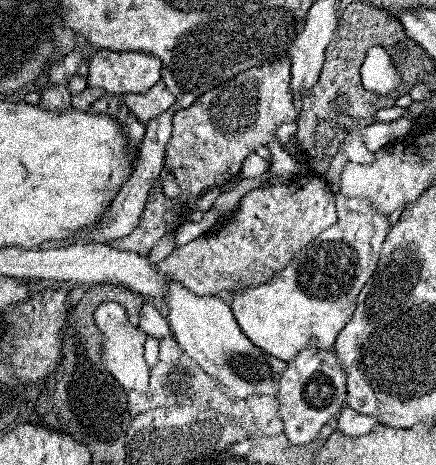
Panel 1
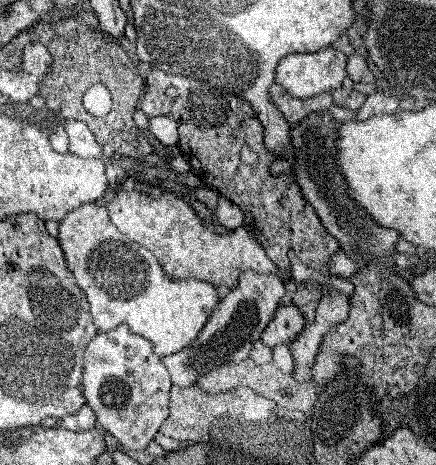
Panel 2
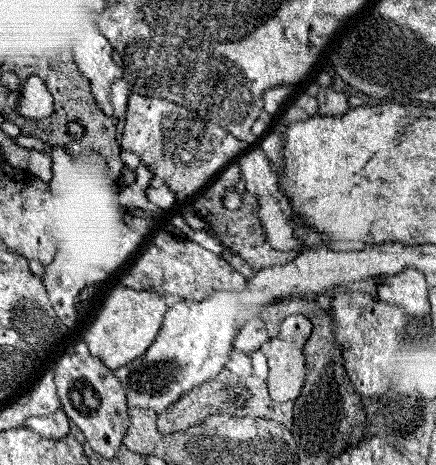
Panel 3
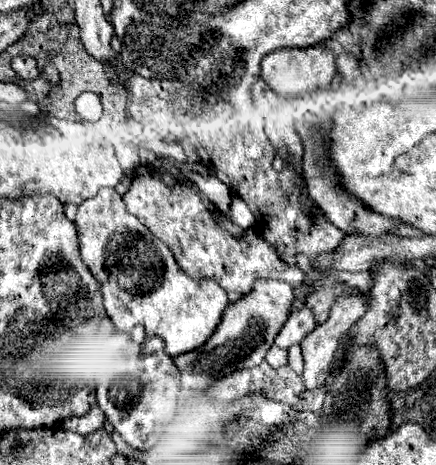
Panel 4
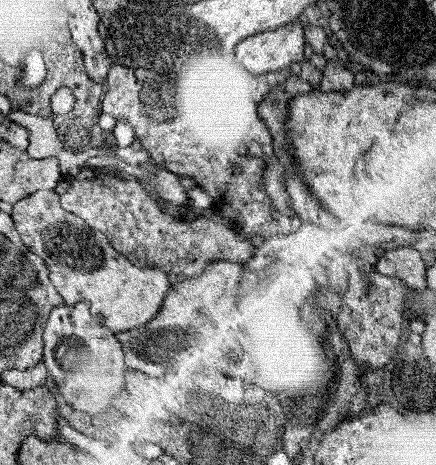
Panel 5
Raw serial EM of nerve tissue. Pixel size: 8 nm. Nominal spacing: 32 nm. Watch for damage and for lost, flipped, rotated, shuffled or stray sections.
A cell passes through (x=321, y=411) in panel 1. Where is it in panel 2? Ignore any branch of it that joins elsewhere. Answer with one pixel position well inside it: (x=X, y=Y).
(x=125, y=385)

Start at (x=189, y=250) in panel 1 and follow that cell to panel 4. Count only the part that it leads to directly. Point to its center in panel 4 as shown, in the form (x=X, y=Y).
(x=173, y=212)

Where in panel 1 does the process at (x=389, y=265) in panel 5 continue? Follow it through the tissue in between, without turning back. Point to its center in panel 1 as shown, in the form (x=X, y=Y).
(x=2, y=296)

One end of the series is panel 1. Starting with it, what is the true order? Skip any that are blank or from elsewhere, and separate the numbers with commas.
1, 3, 5, 4, 2

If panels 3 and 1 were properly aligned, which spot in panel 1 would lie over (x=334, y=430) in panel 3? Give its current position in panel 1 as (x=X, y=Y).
(x=79, y=417)

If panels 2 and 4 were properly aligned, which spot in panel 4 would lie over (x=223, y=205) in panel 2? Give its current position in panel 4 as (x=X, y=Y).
(x=233, y=202)

